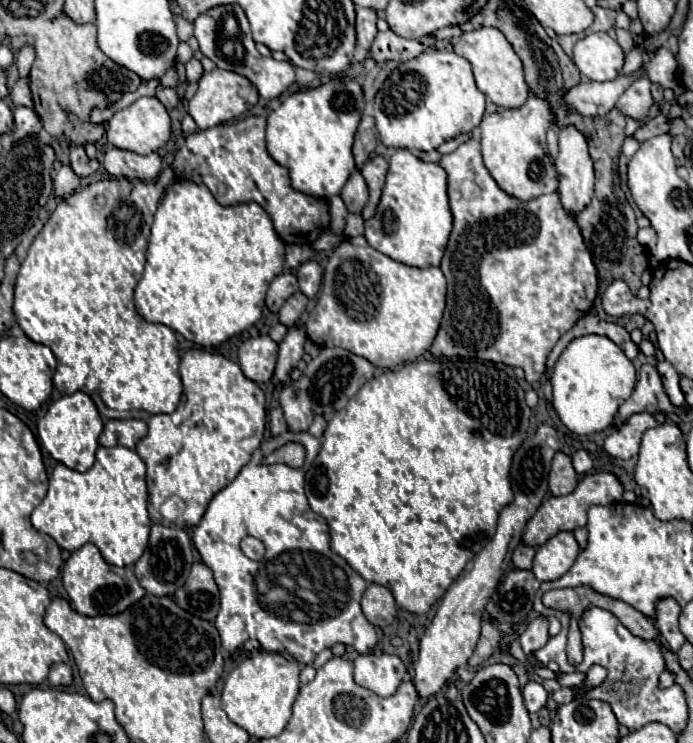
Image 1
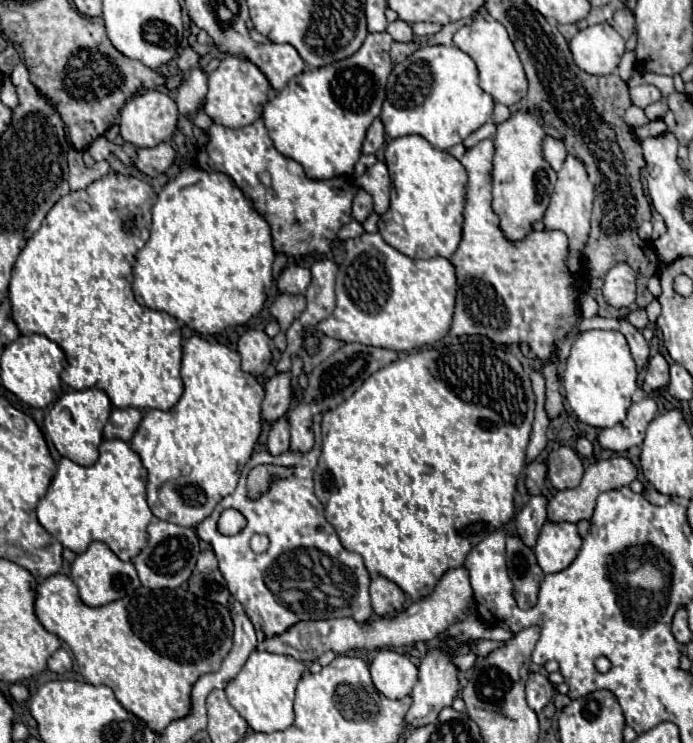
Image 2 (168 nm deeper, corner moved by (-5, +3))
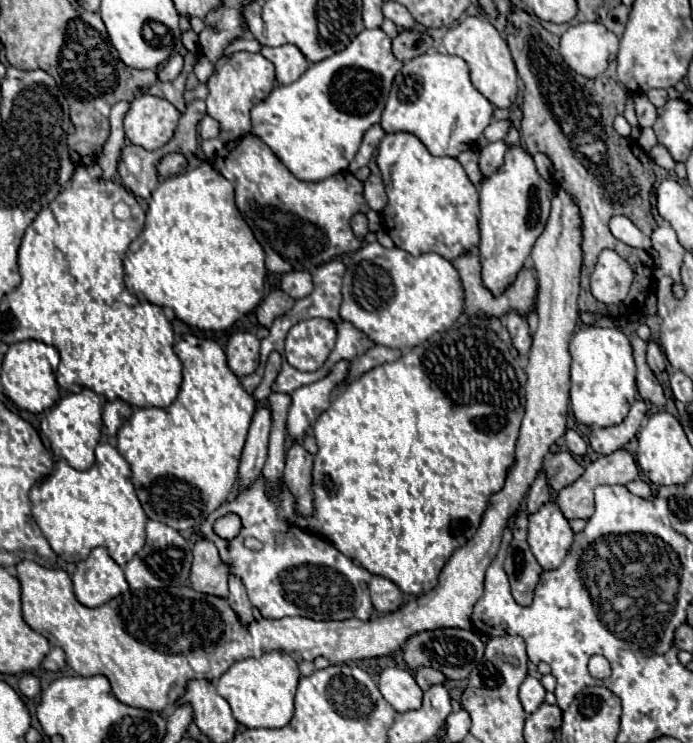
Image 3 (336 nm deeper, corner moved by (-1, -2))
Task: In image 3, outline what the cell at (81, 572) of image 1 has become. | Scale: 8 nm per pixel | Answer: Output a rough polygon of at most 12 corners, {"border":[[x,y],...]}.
{"border":[[105,547],[77,563],[79,603],[99,607],[129,591]]}

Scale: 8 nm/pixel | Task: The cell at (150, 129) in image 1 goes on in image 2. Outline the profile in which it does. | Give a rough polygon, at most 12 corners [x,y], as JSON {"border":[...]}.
{"border":[[159,90],[121,110],[121,138],[153,148],[177,130],[177,104]]}

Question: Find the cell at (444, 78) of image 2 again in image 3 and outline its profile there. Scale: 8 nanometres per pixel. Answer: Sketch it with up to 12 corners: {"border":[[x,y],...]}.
{"border":[[425,53],[395,77],[381,127],[457,157],[493,105],[467,63]]}

